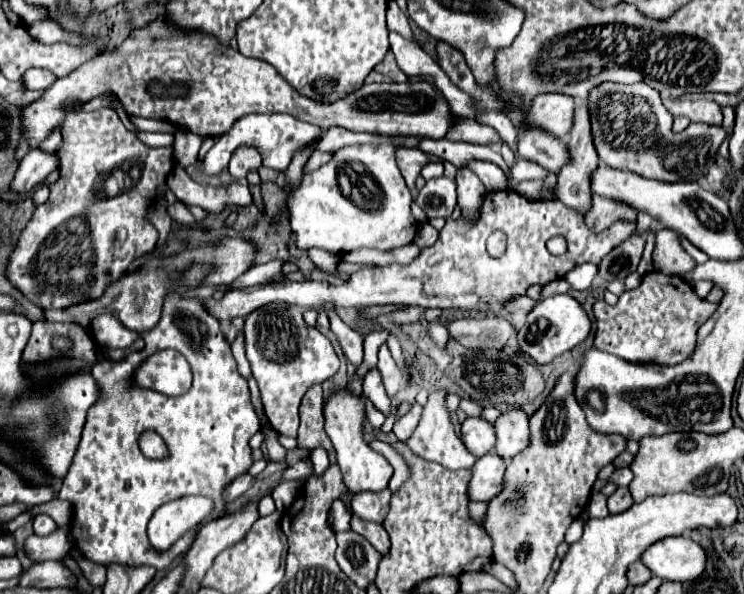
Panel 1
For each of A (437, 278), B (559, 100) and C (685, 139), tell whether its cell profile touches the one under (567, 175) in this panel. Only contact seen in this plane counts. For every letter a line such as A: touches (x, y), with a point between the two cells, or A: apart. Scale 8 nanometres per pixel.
A: touches (570, 206)
B: touches (572, 123)
C: touches (592, 133)

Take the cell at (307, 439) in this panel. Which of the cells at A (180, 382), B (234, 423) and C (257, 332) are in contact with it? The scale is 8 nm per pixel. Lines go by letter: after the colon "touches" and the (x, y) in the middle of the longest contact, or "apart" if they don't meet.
A: apart
B: apart
C: touches (299, 407)

